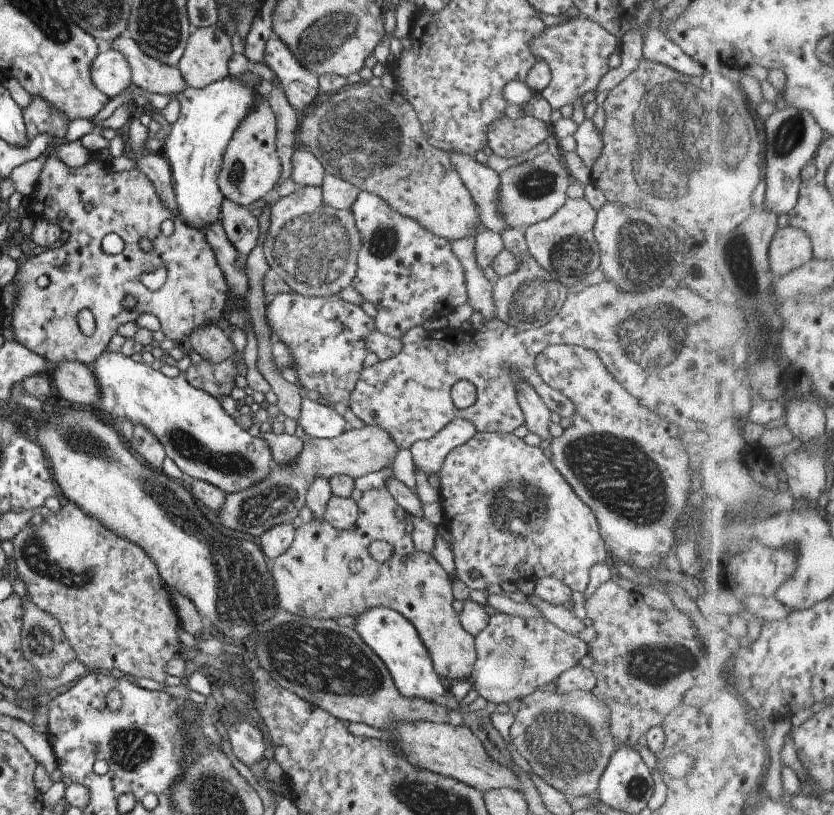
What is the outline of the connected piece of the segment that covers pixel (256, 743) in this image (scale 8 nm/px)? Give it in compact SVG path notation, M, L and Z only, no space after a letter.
M245 718L227 726L227 737L233 756L247 768L263 759L263 750L267 747L265 736Z

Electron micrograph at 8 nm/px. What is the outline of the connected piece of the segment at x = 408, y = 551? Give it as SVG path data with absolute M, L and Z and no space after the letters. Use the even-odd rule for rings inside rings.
M384 488L380 489L369 489L364 490L361 493L361 497L356 502L358 512L357 518L355 518L355 524L353 524L352 528L349 528L347 531L336 531L333 527L331 527L322 517L321 520L312 520L307 523L301 524L297 529L294 530L293 542L289 545L289 548L281 554L281 556L277 556L275 560L272 560L269 563L269 574L271 574L271 578L273 578L273 588L275 588L275 598L277 598L277 604L279 604L279 608L282 608L285 612L287 612L287 616L289 614L295 614L295 616L299 617L309 617L316 619L334 619L339 618L339 616L359 616L365 608L371 608L373 606L388 608L398 612L401 616L404 616L415 628L415 632L417 632L417 636L419 636L419 640L425 645L425 650L429 653L429 658L431 659L433 665L433 672L437 673L437 676L441 678L450 678L455 679L457 681L468 680L471 674L471 668L473 668L473 664L475 664L476 652L474 650L474 637L471 636L466 630L463 630L461 624L459 624L459 620L455 611L451 606L451 602L453 602L452 596L452 588L451 582L445 571L431 558L430 554L427 552L417 552L414 548L414 544L412 542L411 535L405 532L405 524L406 520L406 512L393 500L393 497L385 490ZM373 541L385 541L389 544L391 548L391 556L384 561L376 561L373 559L367 551L367 545Z

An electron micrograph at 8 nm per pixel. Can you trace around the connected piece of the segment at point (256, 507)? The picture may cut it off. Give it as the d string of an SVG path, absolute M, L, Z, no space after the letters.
M365 425L360 429L348 428L332 439L312 437L311 440L304 440L301 452L291 462L278 467L273 465L265 480L241 492L225 495L223 506L217 512L220 529L227 528L228 532L236 536L248 534L255 538L260 537L272 526L292 522L303 508L307 489L315 476L328 479L335 474L345 474L354 481L369 472L390 467L398 451L397 444L393 444L393 440L389 438L389 432L375 425Z

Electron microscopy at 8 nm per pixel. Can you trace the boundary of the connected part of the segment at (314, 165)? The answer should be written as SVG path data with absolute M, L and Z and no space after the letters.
M295 148L291 154L291 176L290 179L297 186L319 187L323 180L324 167L304 148Z

